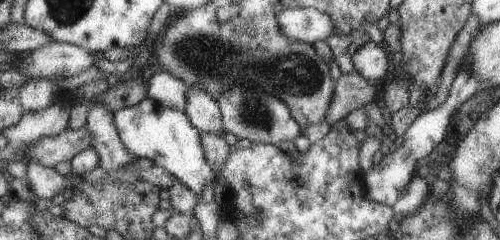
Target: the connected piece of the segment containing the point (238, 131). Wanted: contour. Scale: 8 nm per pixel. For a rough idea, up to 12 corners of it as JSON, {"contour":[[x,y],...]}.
{"contour":[[238,84],[216,97],[222,134],[280,145],[302,135],[279,97]]}

